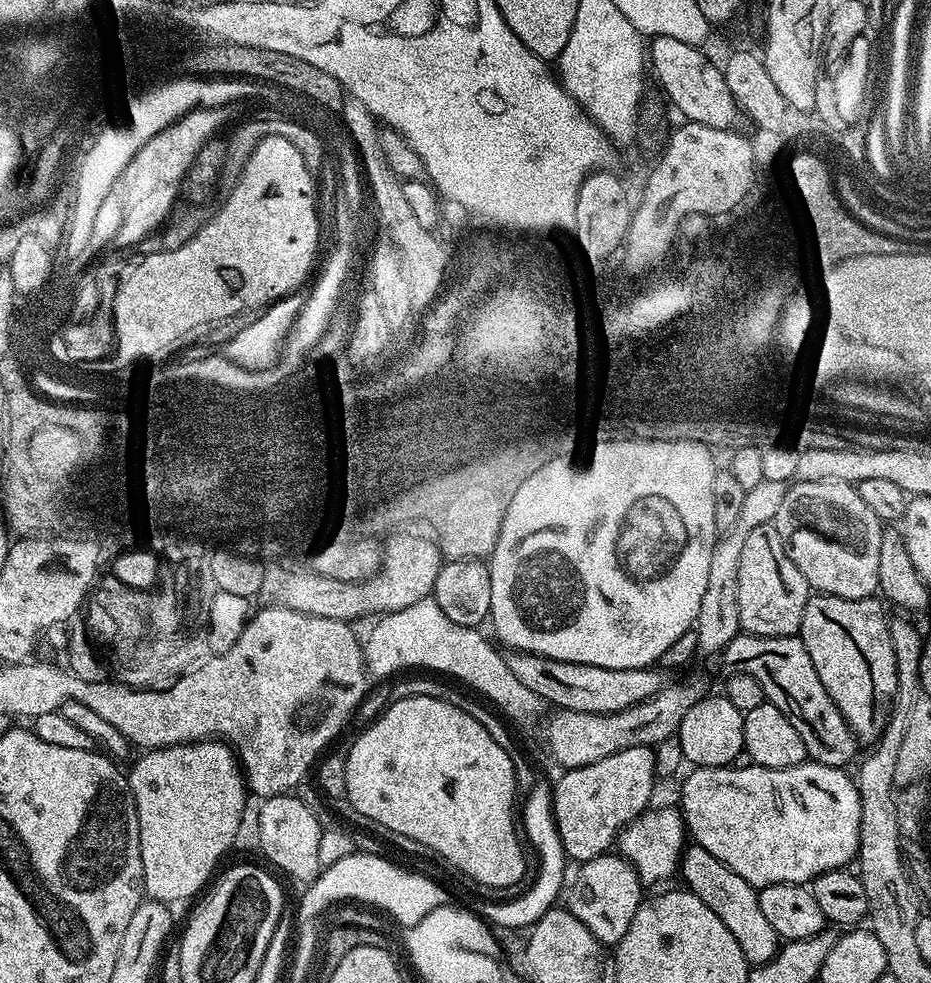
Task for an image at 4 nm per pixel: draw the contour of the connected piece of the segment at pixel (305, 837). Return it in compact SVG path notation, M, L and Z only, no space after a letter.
M296 794L269 796L261 799L259 804L260 813L256 816L256 828L260 831L260 848L269 860L267 863L273 869L281 868L286 875L293 876L296 880L315 880L321 872L318 862L318 838L322 823L320 824L319 818L296 797Z

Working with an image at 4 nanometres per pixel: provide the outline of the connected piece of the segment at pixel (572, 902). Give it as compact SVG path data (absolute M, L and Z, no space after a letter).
M605 854L593 860L585 860L577 868L580 869L577 870L576 877L571 877L566 888L568 911L574 914L574 918L578 918L578 922L582 922L582 926L586 926L586 930L590 930L590 934L594 934L594 938L598 938L600 944L619 944L626 930L630 930L630 922L640 901L645 899L645 885L640 883L630 861L619 854Z

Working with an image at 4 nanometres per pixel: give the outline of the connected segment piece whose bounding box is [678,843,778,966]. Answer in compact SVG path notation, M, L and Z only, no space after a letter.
M698 843L685 847L680 857L678 876L679 879L684 879L683 887L687 891L702 898L702 902L706 902L706 906L710 906L710 910L714 910L714 914L722 918L726 930L734 934L734 942L738 942L738 947L748 959L749 965L765 964L770 962L770 958L774 958L778 947L776 931L762 915L762 906L758 906L759 891L753 888L750 882L746 882L746 878L734 874L730 866L718 862L718 858L710 854L710 850Z

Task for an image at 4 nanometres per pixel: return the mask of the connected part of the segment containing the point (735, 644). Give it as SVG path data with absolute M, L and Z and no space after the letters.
M741 634L724 647L724 651L719 653L718 660L724 663L723 671L725 673L750 674L750 678L759 682L764 691L765 701L778 706L778 710L782 710L782 714L786 714L786 718L790 718L794 730L798 730L798 734L802 734L808 756L815 763L844 768L852 759L854 759L853 761L857 759L858 741L856 736L848 725L848 719L840 713L838 706L834 706L826 686L822 686L822 678L818 678L818 670L814 670L814 662L810 662L810 654L806 654L806 646L800 641L799 635L749 636Z

